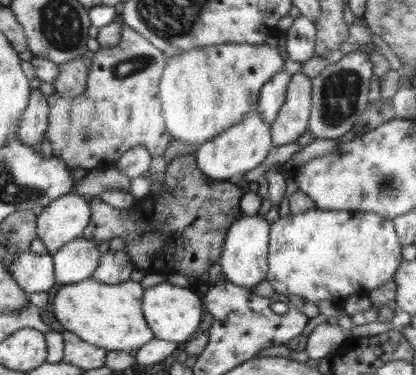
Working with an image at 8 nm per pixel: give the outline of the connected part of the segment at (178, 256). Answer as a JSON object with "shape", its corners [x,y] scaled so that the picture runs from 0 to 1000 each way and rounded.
{"shape":[[[452,411],[418,421],[401,437],[397,485],[389,493],[389,525],[358,520],[332,533],[313,557],[284,557],[245,531],[214,531],[219,581],[200,616],[197,632],[228,643],[236,653],[291,632],[300,645],[300,669],[325,717],[349,731],[380,733],[438,731],[452,744],[495,741],[500,715],[531,683],[541,627],[550,605],[587,576],[577,560],[577,531],[587,507],[572,485],[495,475],[474,443],[469,413]]]}

